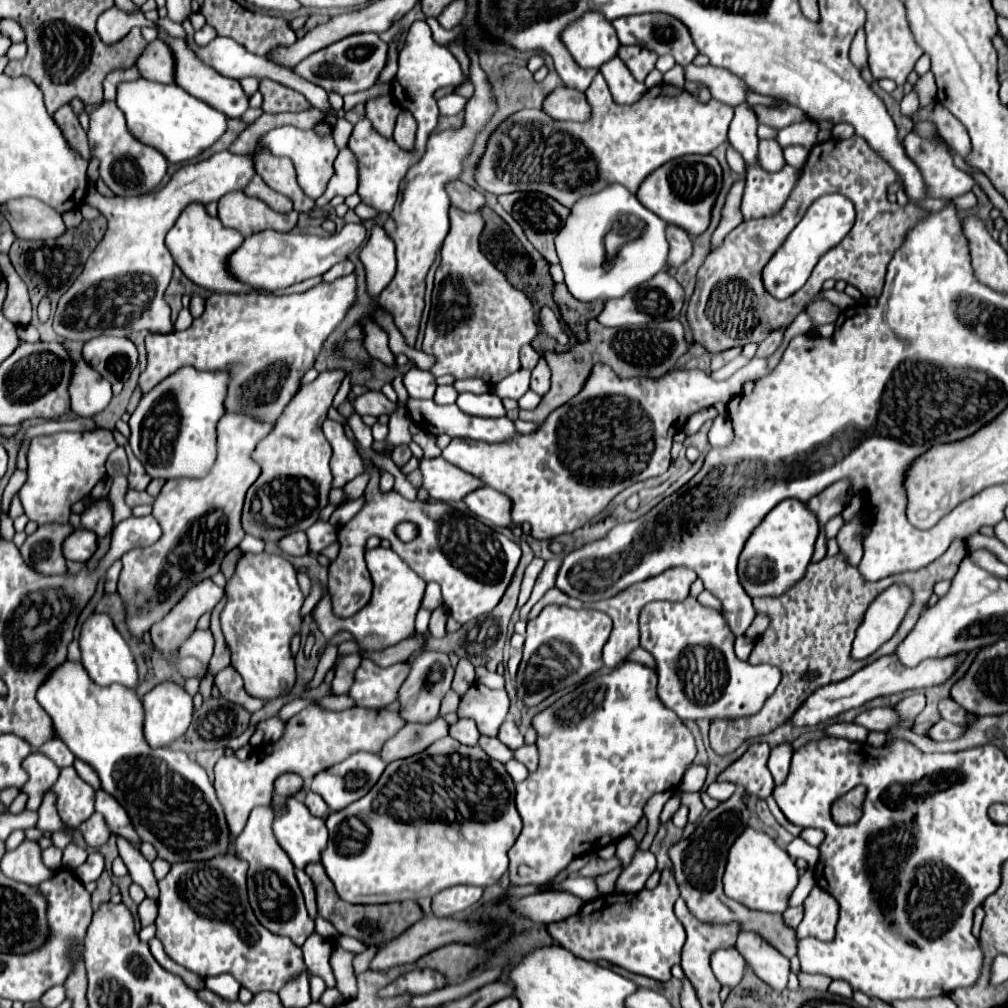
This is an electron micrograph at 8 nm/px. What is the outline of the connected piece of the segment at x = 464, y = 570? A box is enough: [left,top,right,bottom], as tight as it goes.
[328,468,520,624]

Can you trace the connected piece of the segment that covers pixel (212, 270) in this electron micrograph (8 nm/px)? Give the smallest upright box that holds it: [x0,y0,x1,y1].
[166,206,258,294]

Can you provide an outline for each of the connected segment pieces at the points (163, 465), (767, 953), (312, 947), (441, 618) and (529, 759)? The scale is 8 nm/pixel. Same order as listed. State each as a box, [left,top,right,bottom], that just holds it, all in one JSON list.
[[128,366,230,478],[734,934,790,990],[302,932,336,988],[430,608,446,638],[514,744,538,772]]

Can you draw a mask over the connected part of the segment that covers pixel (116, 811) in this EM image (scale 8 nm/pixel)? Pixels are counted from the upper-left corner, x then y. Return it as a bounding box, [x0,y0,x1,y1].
[94,790,140,844]

